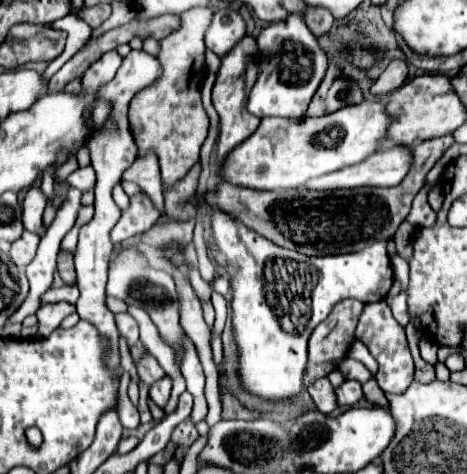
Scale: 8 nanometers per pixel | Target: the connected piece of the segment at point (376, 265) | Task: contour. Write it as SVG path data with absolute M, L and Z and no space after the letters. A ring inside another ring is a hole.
M212 209L212 229L216 245L228 259L226 271L232 273L232 323L240 347L240 375L244 387L264 399L286 399L302 389L308 337L338 301L348 297L362 303L382 301L394 283L386 239L358 253L308 257L274 245L220 209Z

